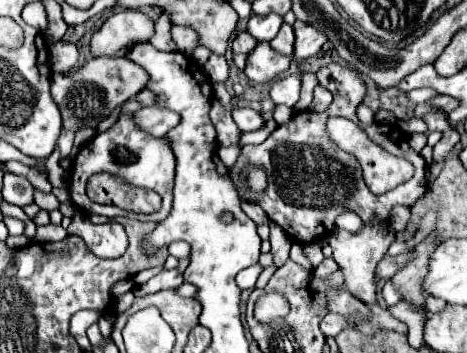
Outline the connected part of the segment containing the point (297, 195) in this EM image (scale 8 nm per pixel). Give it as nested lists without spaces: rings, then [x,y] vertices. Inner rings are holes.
[[[330,63],[328,67],[322,67],[316,73],[316,77],[318,77],[319,84],[330,90],[333,95],[332,105],[328,107],[328,111],[324,111],[324,113],[314,113],[314,111],[294,113],[290,123],[278,125],[264,143],[244,145],[236,165],[230,169],[230,177],[234,179],[236,185],[240,185],[240,181],[238,181],[240,167],[260,165],[266,171],[268,187],[262,193],[252,193],[246,189],[244,197],[260,203],[262,209],[266,211],[266,215],[270,219],[274,219],[286,231],[286,235],[290,239],[294,239],[294,243],[302,243],[302,245],[324,239],[328,233],[332,233],[336,227],[336,217],[342,215],[342,211],[354,211],[366,225],[384,223],[384,221],[390,221],[392,209],[396,205],[412,207],[428,189],[426,187],[426,161],[420,153],[410,149],[402,129],[396,125],[394,127],[386,125],[386,123],[364,125],[356,117],[356,107],[362,101],[362,97],[366,95],[362,77],[354,69],[348,69],[338,63]],[[330,117],[346,117],[346,119],[354,121],[366,133],[370,133],[370,139],[376,145],[380,145],[382,149],[386,149],[388,153],[392,153],[396,157],[408,159],[416,169],[414,177],[384,195],[374,195],[362,179],[362,167],[356,161],[356,157],[350,155],[348,151],[340,149],[330,139],[330,135],[326,131],[326,123]]]

